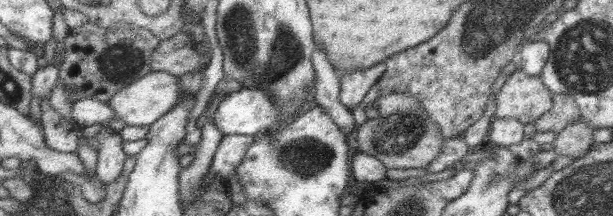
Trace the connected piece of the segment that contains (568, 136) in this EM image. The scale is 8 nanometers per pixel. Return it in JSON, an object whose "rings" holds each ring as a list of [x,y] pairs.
{"rings":[[[581,117],[577,118],[573,123],[568,123],[558,134],[554,141],[552,142],[553,150],[559,156],[571,156],[573,159],[578,158],[580,155],[583,155],[588,149],[589,146],[593,143],[593,133],[594,127],[590,126],[585,120],[582,120]]]}

